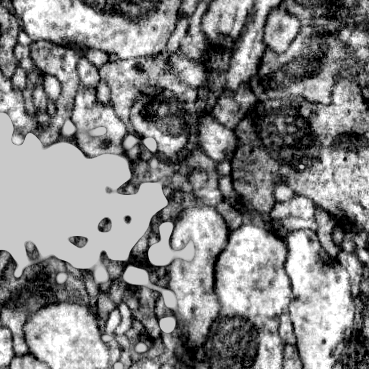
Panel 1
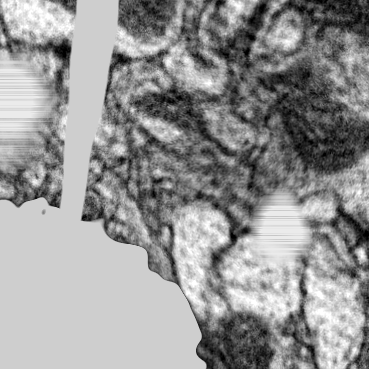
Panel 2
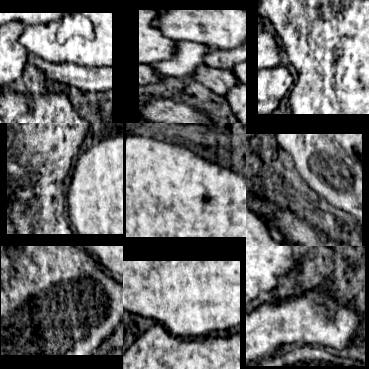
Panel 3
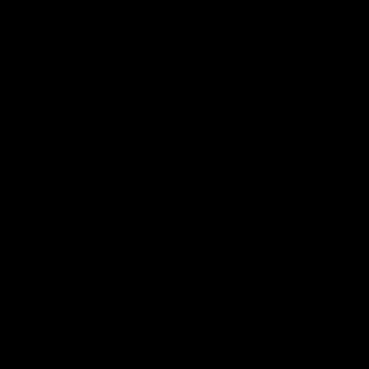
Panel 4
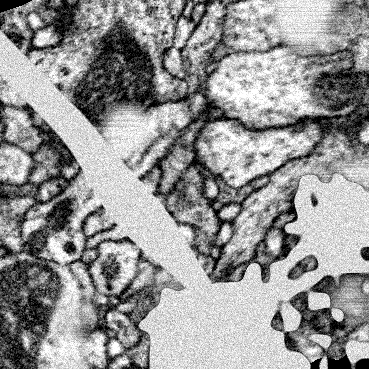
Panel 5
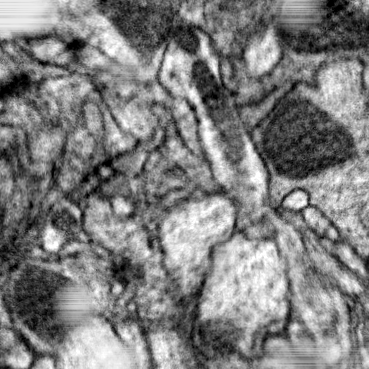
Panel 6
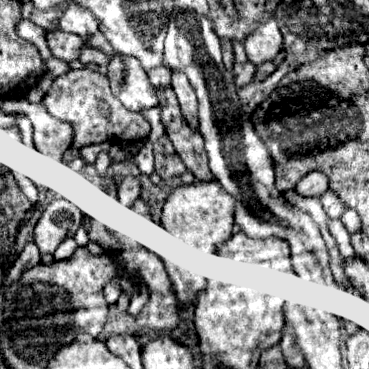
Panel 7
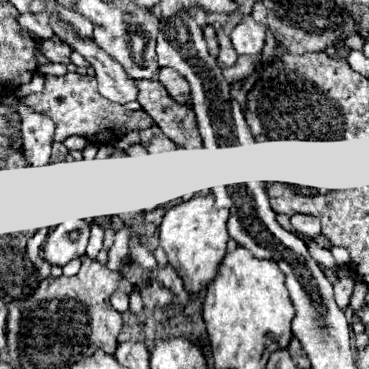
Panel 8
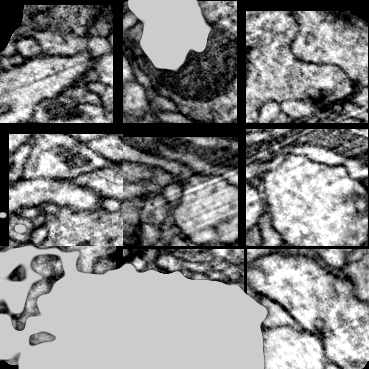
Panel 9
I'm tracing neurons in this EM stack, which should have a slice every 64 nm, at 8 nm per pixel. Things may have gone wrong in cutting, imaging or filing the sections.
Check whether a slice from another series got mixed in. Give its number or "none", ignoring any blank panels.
3

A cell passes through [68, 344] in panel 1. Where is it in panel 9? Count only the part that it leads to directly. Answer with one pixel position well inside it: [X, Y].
[291, 368]

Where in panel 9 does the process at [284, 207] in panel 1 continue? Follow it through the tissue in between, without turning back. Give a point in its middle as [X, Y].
[267, 114]

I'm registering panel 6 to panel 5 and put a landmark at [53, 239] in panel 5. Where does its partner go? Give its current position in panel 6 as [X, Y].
[185, 59]

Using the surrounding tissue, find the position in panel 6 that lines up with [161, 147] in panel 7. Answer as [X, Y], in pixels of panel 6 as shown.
[153, 166]

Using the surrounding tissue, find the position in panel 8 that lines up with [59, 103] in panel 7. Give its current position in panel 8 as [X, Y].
[49, 98]

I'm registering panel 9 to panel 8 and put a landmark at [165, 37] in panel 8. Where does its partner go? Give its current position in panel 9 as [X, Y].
[48, 116]

